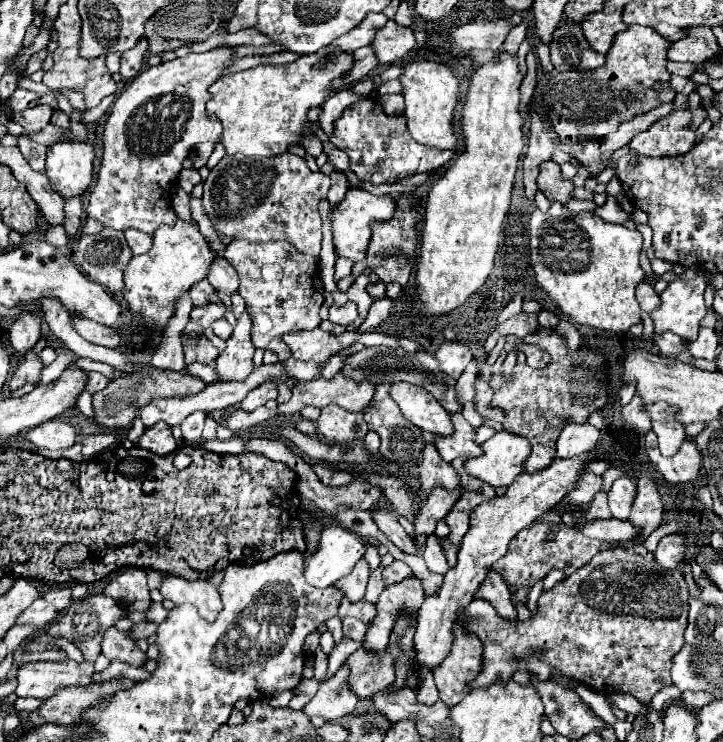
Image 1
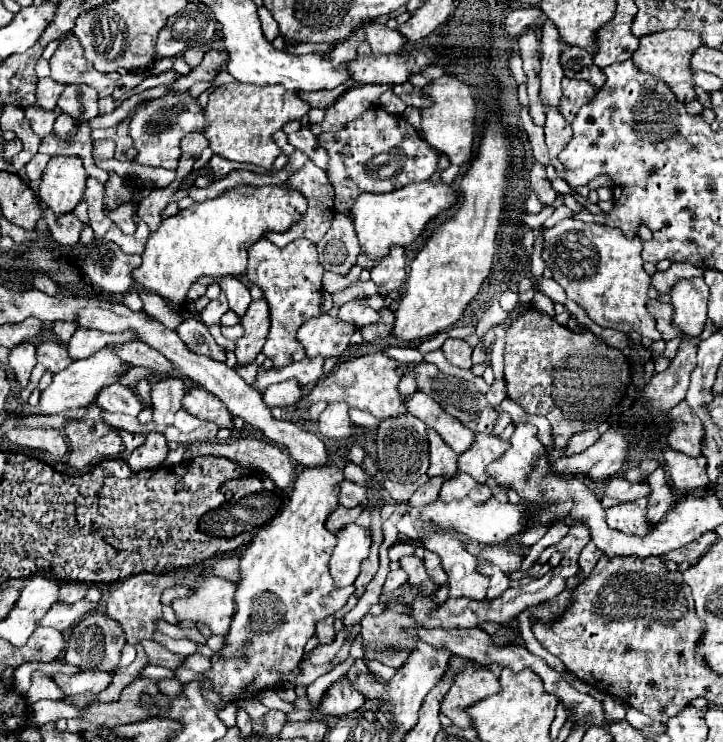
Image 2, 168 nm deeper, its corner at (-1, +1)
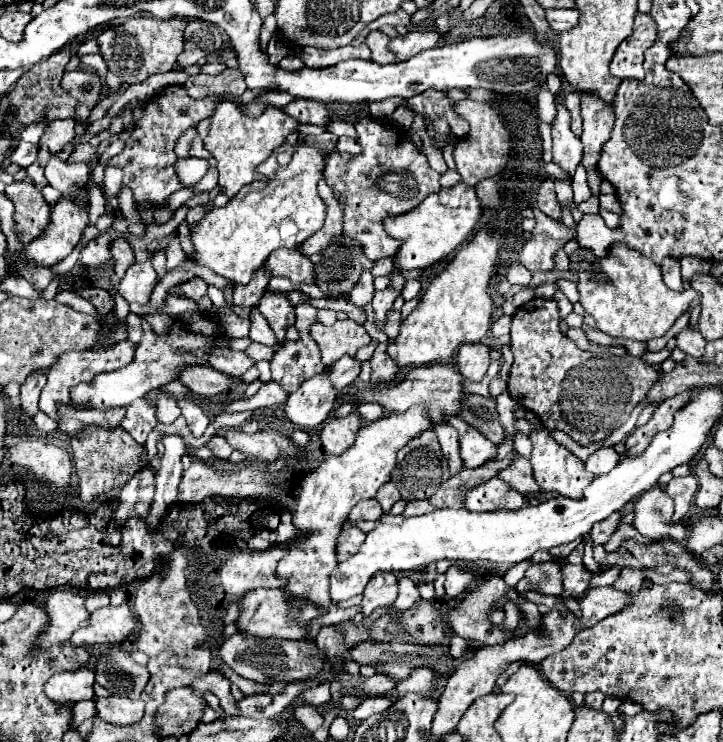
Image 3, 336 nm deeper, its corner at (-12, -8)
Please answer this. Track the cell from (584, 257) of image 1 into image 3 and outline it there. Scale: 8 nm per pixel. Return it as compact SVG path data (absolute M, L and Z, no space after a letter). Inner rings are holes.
M614 244L606 258L596 258L592 252L580 248L572 256L572 266L580 268L580 304L584 306L586 314L596 320L598 330L614 338L640 342L660 338L698 296L692 288L682 292L670 290L662 280L662 268L656 262L648 260L644 254L628 248L626 244Z

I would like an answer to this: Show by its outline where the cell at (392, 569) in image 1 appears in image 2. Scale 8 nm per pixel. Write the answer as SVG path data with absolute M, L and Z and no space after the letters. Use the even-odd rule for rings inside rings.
M403 569L389 571L387 581L385 581L385 585L383 585L383 591L385 591L385 593L391 593L393 589L397 589L397 587L401 587L401 585L405 585L405 583L407 583L407 573L405 573Z

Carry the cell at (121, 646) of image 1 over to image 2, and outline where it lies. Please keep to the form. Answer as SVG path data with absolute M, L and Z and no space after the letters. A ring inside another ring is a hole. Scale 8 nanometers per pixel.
M155 641L143 643L143 649L145 649L149 665L161 665L161 667L167 667L167 669L175 669L175 667L179 667L179 663L183 659L181 655L167 651L163 645L159 645Z

